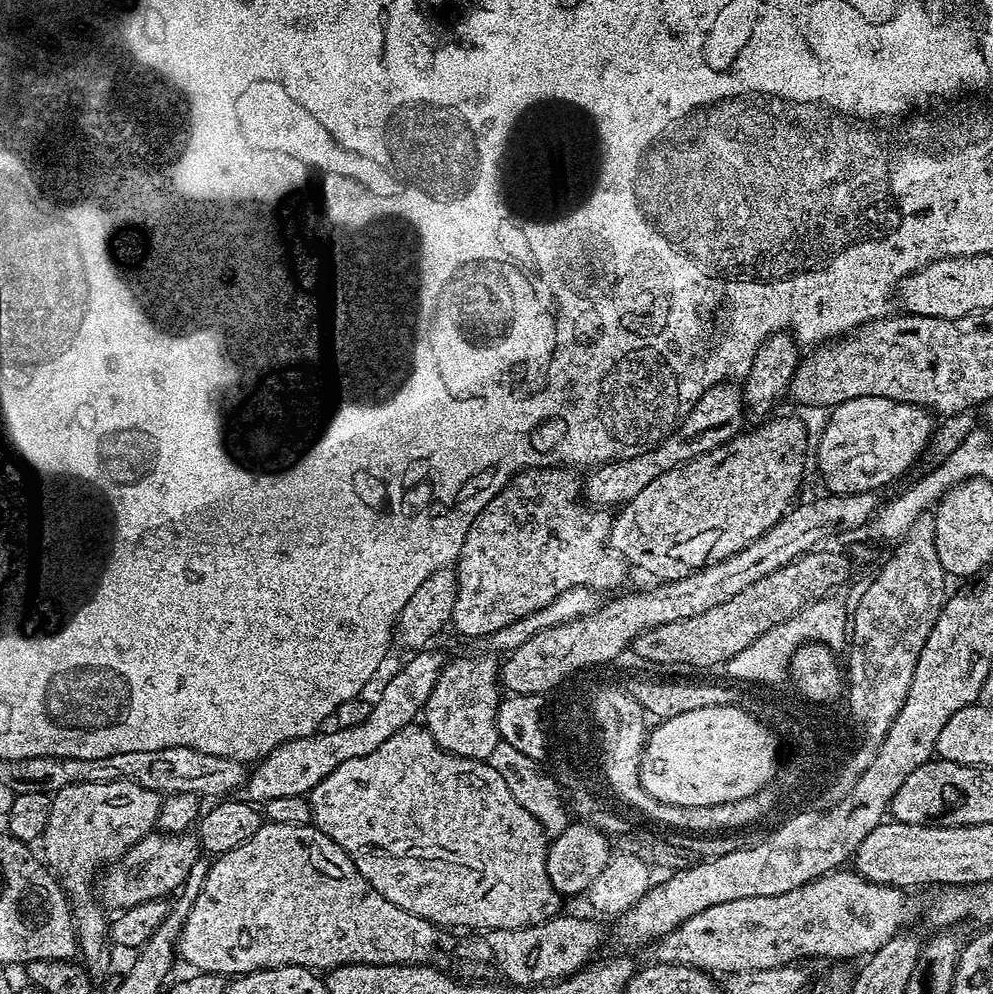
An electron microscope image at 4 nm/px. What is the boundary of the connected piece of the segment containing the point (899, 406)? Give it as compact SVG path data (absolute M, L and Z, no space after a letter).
M859 396L835 405L827 413L828 421L824 424L824 433L820 441L815 441L814 456L816 464L824 475L824 484L829 493L834 496L858 494L880 490L883 484L891 482L895 476L900 476L912 462L923 455L928 440L932 437L934 427L933 413L919 404L907 404L881 396Z

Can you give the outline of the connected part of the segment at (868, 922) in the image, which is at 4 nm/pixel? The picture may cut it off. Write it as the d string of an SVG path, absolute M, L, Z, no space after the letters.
M837 870L827 872L824 876L817 877L816 880L809 881L808 884L801 885L800 888L790 890L786 894L777 896L763 896L762 898L738 898L734 902L722 902L718 906L710 906L702 910L702 914L694 914L686 922L678 925L673 932L667 932L665 936L655 941L655 959L662 964L685 964L691 968L703 968L709 974L731 974L734 972L745 972L746 970L766 970L767 968L780 968L783 964L800 962L803 956L829 956L832 962L852 962L855 956L859 958L867 957L869 954L878 951L890 938L894 938L905 927L908 920L908 900L905 889L895 888L891 884L875 884L866 878L862 878L855 870Z

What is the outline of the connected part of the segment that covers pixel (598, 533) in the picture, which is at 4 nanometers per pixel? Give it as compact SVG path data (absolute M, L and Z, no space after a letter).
M564 466L523 469L474 518L460 555L454 560L458 592L450 621L453 629L456 627L464 636L487 638L502 630L502 626L542 610L566 590L616 588L627 578L629 565L608 543L613 513L600 506L589 506L581 499L582 484L572 472L575 471Z

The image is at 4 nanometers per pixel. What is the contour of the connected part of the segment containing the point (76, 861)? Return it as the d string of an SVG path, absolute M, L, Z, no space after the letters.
M133 780L71 784L52 796L50 822L42 837L42 845L44 844L42 856L70 901L70 915L76 929L76 942L82 956L84 952L83 963L89 969L107 966L108 952L104 947L109 947L110 944L110 920L109 917L104 917L106 908L100 903L94 891L94 881L101 869L111 864L113 860L119 860L125 850L134 847L143 836L156 828L161 799L161 793L143 788Z

